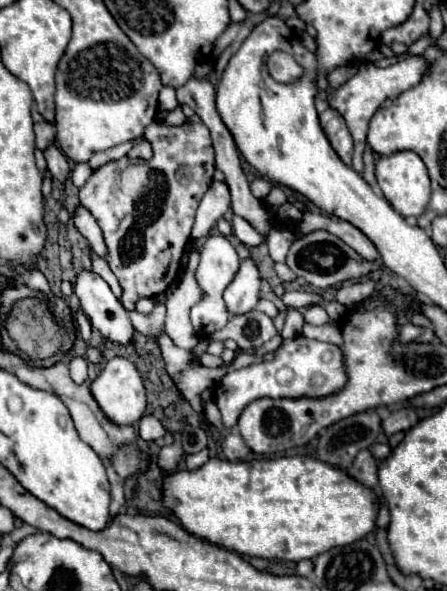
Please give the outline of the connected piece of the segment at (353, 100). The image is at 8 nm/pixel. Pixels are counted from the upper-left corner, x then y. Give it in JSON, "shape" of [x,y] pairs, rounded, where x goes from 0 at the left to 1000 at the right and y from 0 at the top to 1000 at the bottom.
{"shape":[[[919,95],[919,98],[906,98],[888,108],[875,108],[866,115],[848,115],[830,105],[812,105],[799,118],[799,125],[790,125],[776,139],[767,139],[758,149],[749,149],[740,159],[736,159],[736,179],[745,186],[754,186],[772,206],[776,206],[776,217],[790,230],[790,240],[794,240],[794,271],[790,271],[790,288],[799,294],[812,294],[812,257],[817,257],[817,230],[821,230],[821,206],[826,200],[839,193],[839,186],[866,169],[866,166],[884,166],[893,162],[897,156],[906,156],[911,149],[928,146],[937,135],[942,135],[942,125],[951,122],[960,105],[951,105],[942,95]]]}

